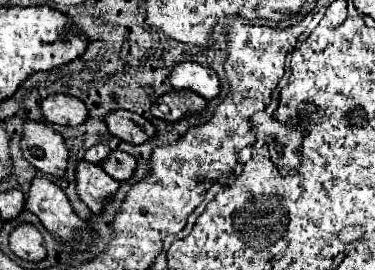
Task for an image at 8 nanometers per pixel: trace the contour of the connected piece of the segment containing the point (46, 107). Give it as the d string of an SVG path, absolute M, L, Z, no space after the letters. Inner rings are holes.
M54 95L42 101L42 113L50 123L82 125L88 119L88 109L82 101L66 95Z

